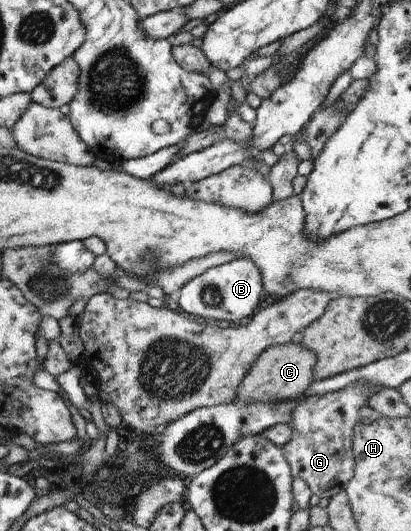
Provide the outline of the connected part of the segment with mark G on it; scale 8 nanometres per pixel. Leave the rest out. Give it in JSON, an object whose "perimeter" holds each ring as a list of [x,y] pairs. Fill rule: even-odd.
{"perimeter":[[[349,386],[322,396],[309,396],[291,412],[292,434],[282,447],[293,478],[302,479],[319,499],[343,491],[353,475],[354,459],[351,439],[354,425],[359,421],[359,407],[366,405],[369,394],[380,390],[369,386]]]}

